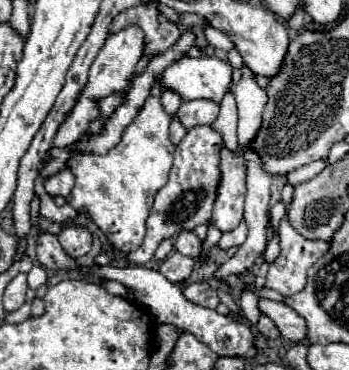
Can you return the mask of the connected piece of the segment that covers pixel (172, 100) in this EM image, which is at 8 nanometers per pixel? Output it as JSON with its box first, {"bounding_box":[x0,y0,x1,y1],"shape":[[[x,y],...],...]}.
{"bounding_box":[161,91,181,115],"shape":[[[165,91],[165,93],[161,95],[161,105],[163,105],[163,109],[165,109],[169,115],[175,115],[177,109],[179,109],[179,105],[181,105],[181,97],[179,97],[177,93],[173,93],[173,91]]]}

